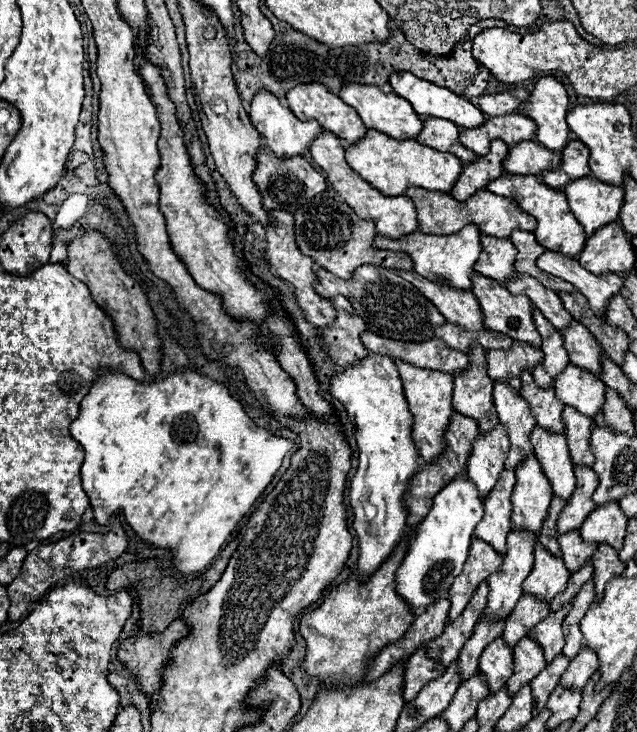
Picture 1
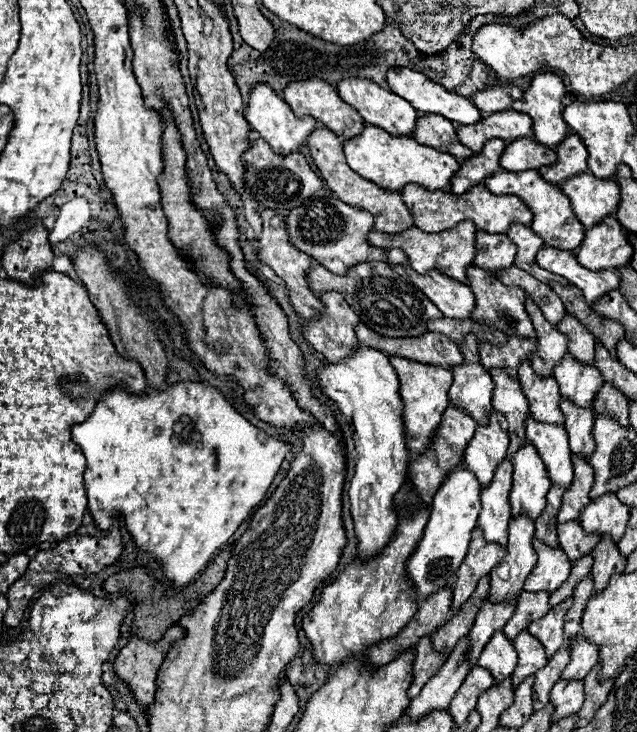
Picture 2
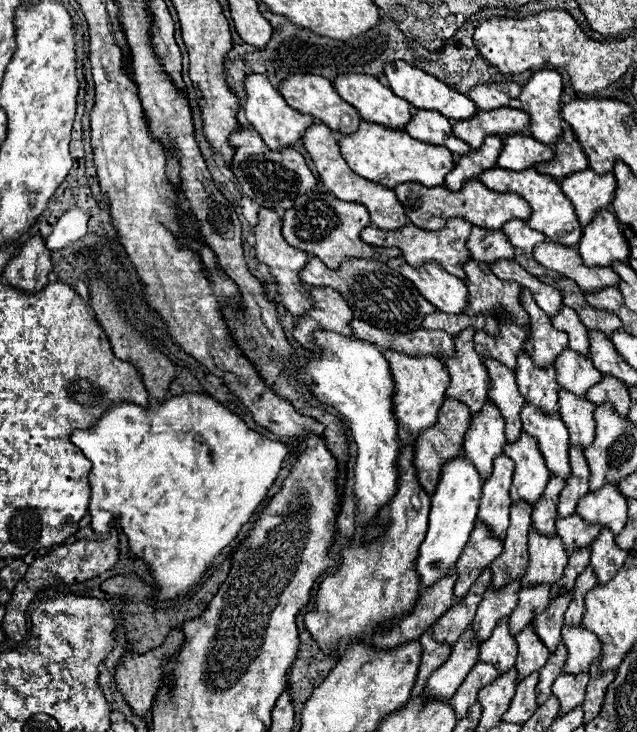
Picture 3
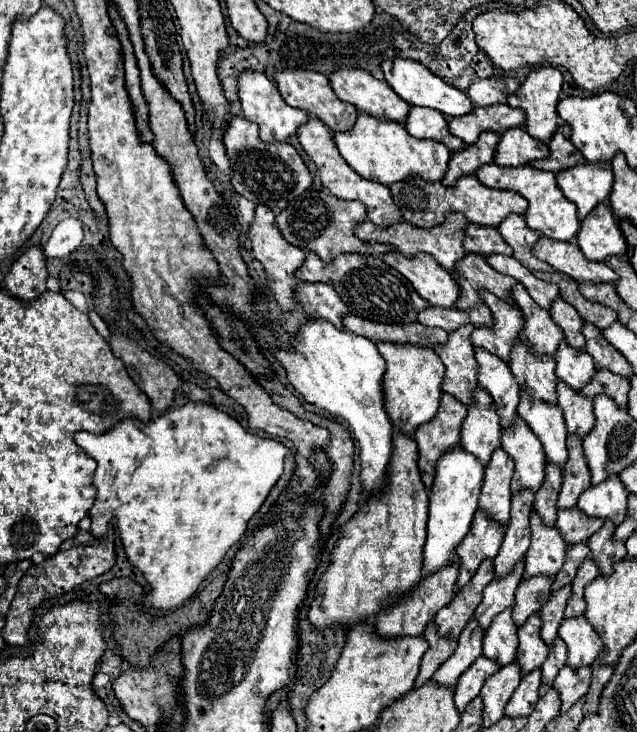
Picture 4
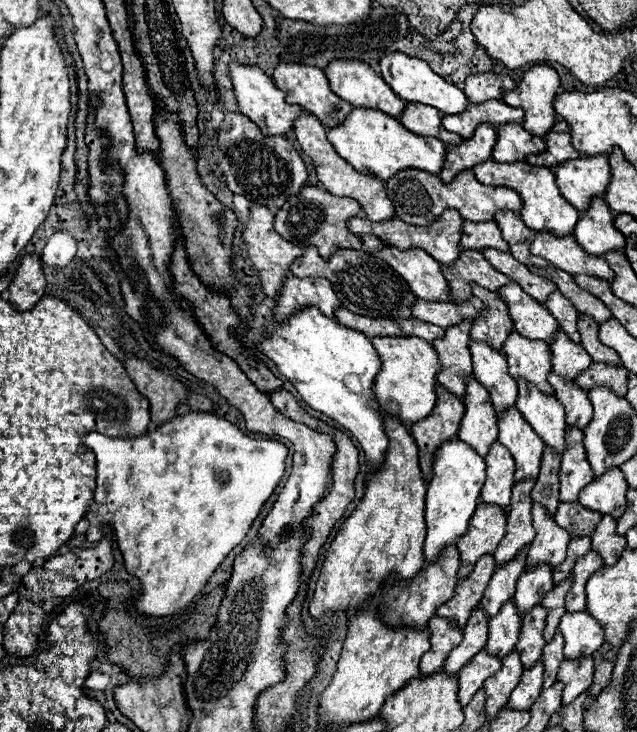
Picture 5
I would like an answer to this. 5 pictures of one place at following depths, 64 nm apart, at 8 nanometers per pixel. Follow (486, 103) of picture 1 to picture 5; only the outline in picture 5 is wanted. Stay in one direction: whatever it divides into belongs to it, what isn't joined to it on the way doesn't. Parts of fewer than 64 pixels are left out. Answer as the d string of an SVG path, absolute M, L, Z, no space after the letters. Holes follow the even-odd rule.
M494 72L486 74L474 74L468 76L464 84L464 94L468 96L470 102L486 102L486 100L502 100L506 88L502 80Z

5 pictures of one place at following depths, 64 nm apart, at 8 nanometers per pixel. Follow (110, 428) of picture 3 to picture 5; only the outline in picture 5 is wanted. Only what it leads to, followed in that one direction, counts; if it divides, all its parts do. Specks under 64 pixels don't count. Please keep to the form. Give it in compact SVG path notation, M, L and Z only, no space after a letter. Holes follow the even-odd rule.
M188 412L184 416L170 418L162 426L156 426L154 430L150 430L150 432L146 432L142 436L111 438L97 432L90 432L84 434L82 440L84 440L84 446L96 454L94 504L86 512L86 518L90 522L112 522L112 526L116 530L118 546L120 546L120 550L124 554L126 570L130 574L138 576L140 582L142 582L142 594L140 594L140 598L136 602L136 608L138 608L138 612L148 614L148 616L178 616L178 614L184 614L192 606L196 596L202 592L202 588L206 586L206 582L214 574L214 570L222 564L222 560L230 554L230 550L234 546L238 546L244 540L244 536L248 534L250 524L258 516L262 504L270 498L270 494L278 486L280 478L284 476L284 460L288 456L288 448L284 444L280 444L276 440L248 438L246 434L242 434L242 430L238 426L234 426L232 422L228 422L228 420L224 420L224 418L216 416L216 414L210 414L210 412Z

